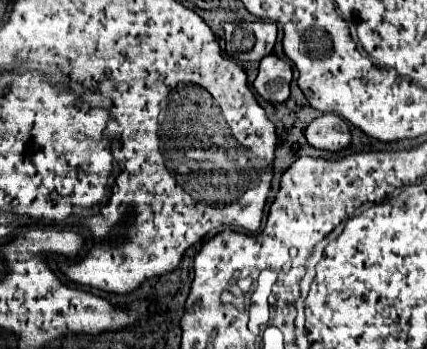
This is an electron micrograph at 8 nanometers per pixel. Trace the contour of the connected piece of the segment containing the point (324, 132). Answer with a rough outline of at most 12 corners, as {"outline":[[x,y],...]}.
{"outline":[[322,115],[306,127],[308,145],[338,153],[352,141],[348,123]]}

